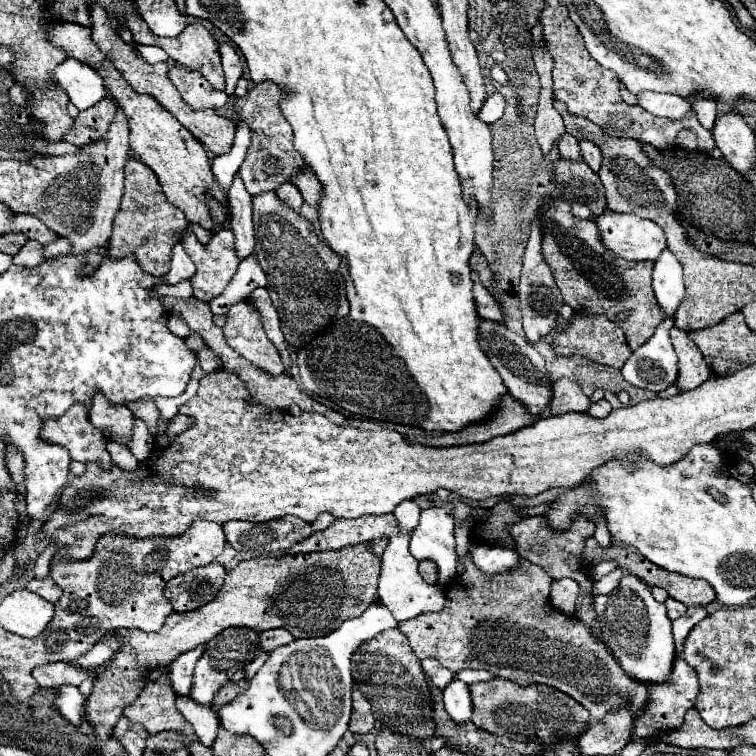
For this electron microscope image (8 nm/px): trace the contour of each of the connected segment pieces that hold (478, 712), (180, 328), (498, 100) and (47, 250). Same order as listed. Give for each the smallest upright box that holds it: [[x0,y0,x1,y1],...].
[[470,678,590,742],[168,314,190,338],[478,92,504,124],[42,237,72,260]]

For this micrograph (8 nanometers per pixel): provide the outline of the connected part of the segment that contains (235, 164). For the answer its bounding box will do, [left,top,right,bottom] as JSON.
[212,122,250,192]

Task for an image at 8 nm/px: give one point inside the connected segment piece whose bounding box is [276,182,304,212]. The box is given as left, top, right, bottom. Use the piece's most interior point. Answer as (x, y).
(288, 192)

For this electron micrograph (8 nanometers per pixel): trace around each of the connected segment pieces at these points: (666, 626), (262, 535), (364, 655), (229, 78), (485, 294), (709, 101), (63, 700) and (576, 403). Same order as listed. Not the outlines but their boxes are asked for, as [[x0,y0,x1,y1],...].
[[594,572,674,684],[222,514,334,552],[352,628,434,740],[220,44,242,96],[474,284,508,322],[690,94,718,130],[54,686,84,726],[552,378,590,414]]

